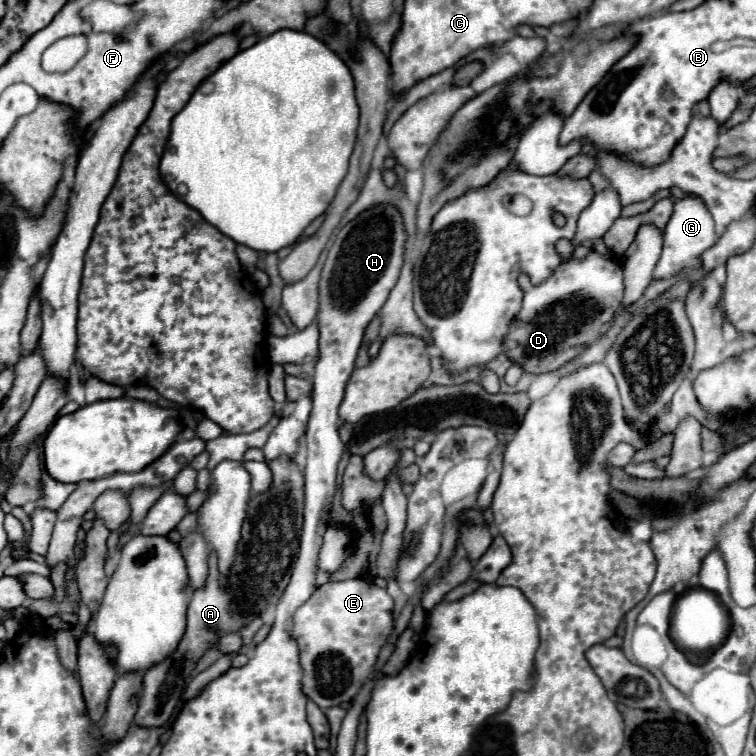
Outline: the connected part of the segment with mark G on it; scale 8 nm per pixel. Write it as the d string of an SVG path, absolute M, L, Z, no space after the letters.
M682 196L674 202L674 212L666 224L664 230L664 250L662 256L654 268L654 278L664 278L664 276L674 276L674 274L686 274L678 284L682 282L696 282L702 278L702 274L696 274L694 270L698 268L698 258L704 250L714 246L718 240L714 232L714 218L708 210L708 206L694 196Z

